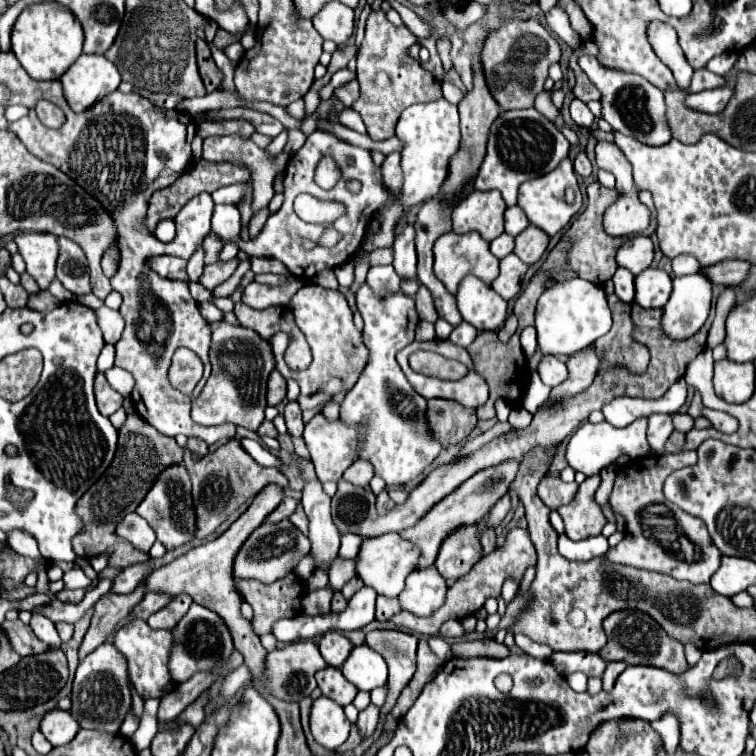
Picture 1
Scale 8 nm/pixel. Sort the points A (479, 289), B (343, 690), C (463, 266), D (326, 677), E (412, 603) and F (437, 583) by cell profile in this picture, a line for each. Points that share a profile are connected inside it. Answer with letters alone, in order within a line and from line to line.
A
B D
C
E F

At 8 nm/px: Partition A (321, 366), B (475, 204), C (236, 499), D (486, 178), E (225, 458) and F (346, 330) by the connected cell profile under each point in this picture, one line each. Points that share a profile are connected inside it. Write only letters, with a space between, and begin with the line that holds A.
A F
B
C E
D

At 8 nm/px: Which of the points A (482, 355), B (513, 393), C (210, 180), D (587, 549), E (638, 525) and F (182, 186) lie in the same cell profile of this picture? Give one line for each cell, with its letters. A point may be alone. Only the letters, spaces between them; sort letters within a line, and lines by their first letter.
A B
C F
D
E

